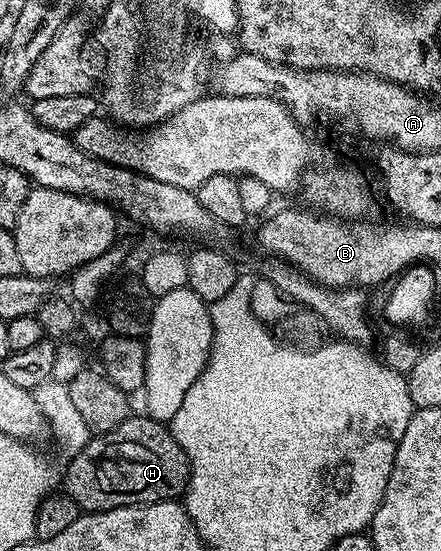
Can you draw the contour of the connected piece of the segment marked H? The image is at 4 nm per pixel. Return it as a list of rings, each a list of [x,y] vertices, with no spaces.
[[[130,415],[114,431],[93,436],[76,453],[71,454],[68,474],[62,477],[62,485],[68,496],[78,503],[84,513],[105,513],[111,509],[123,509],[126,505],[148,505],[152,501],[174,501],[184,496],[188,477],[192,473],[186,459],[186,451],[178,447],[171,428],[165,422],[155,421],[147,415]]]

